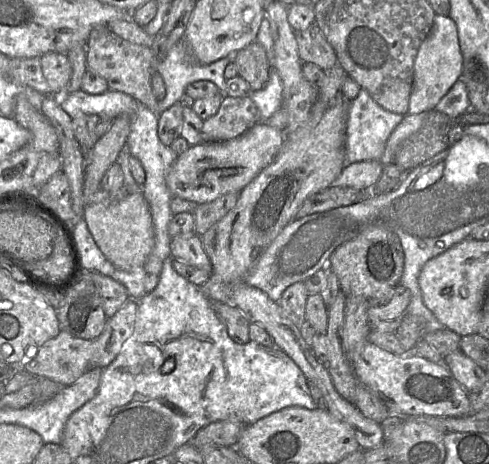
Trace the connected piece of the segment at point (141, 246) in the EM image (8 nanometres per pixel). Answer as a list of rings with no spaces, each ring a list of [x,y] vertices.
[[[142,191],[128,194],[119,202],[109,205],[87,204],[82,219],[98,248],[116,269],[129,272],[138,267],[144,268],[155,237],[150,207]]]

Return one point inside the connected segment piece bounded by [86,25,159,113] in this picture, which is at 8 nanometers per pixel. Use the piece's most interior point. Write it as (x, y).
(127, 67)

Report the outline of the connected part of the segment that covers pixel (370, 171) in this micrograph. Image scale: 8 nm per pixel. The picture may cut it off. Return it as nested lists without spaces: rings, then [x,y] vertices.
[[[377,160],[355,162],[346,165],[331,186],[344,186],[362,191],[376,183],[382,169],[382,163]]]

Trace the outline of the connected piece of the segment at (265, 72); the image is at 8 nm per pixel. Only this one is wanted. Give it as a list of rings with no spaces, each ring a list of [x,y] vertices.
[[[255,40],[237,51],[234,62],[238,75],[247,81],[251,91],[265,87],[269,80],[271,64],[265,48],[258,41]]]

